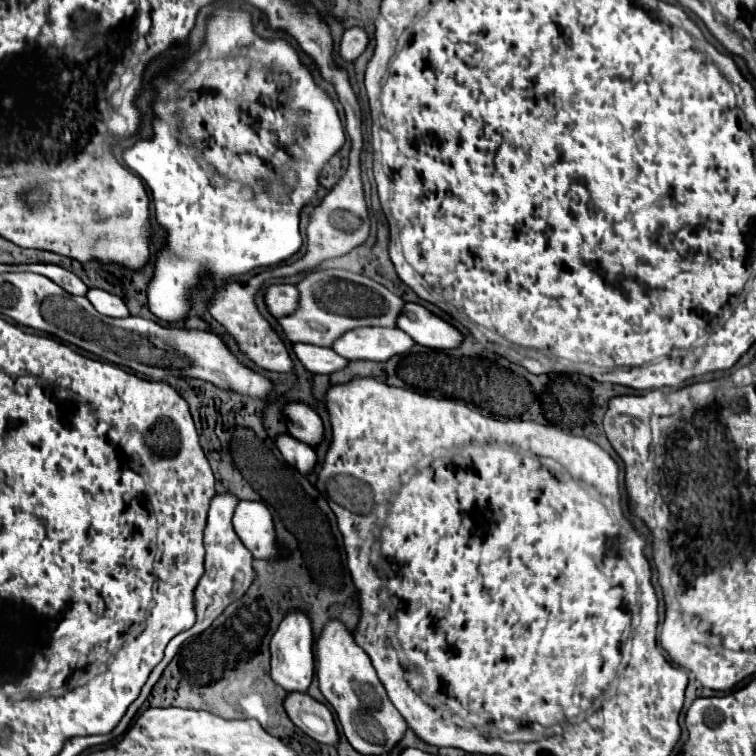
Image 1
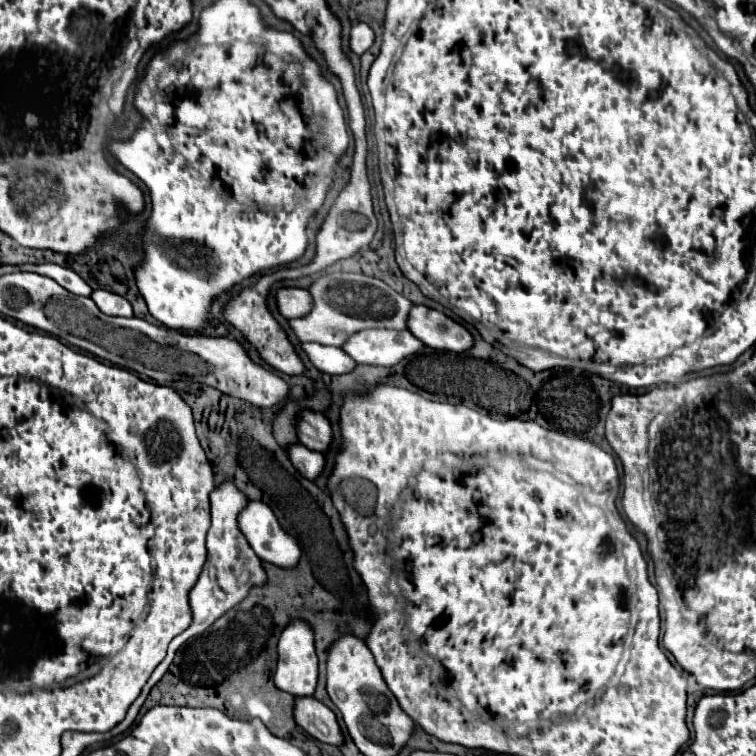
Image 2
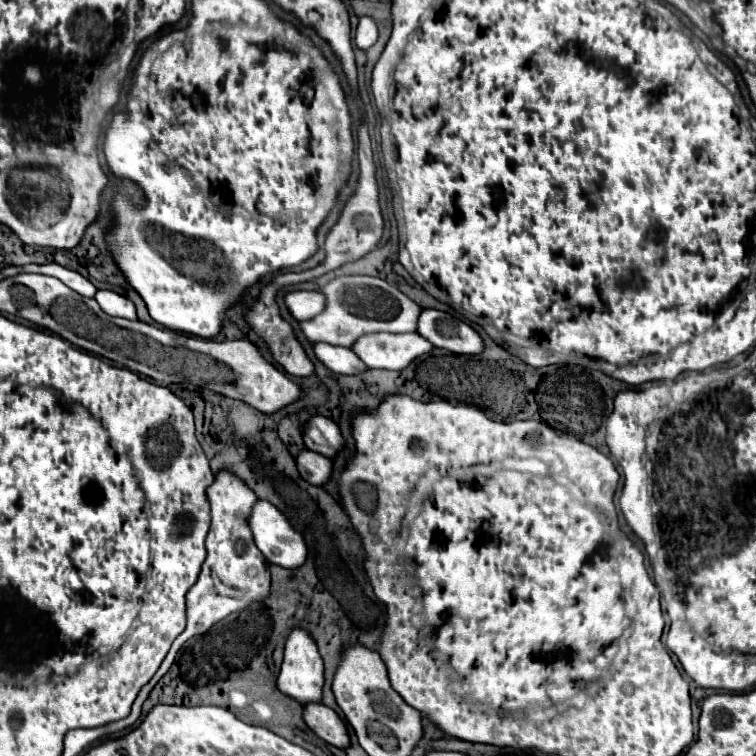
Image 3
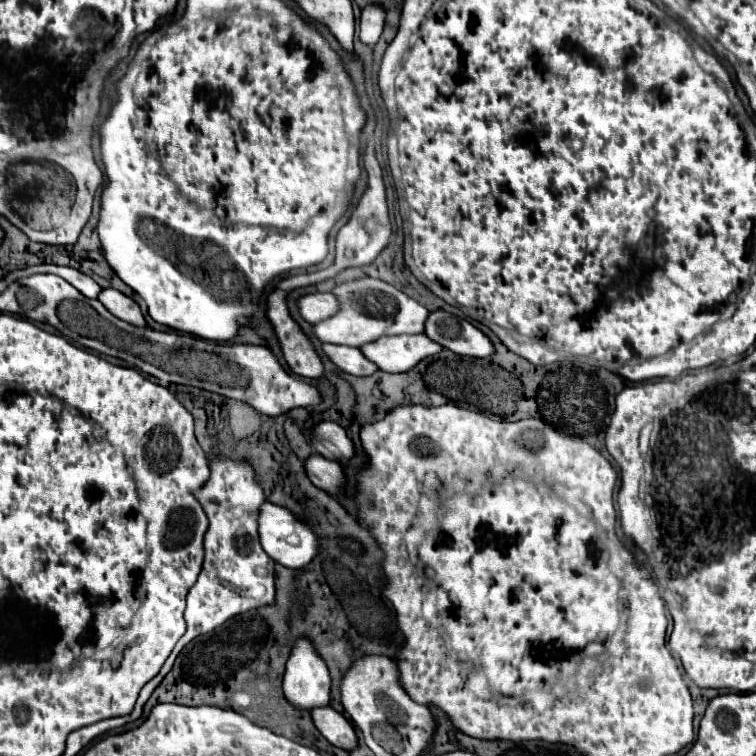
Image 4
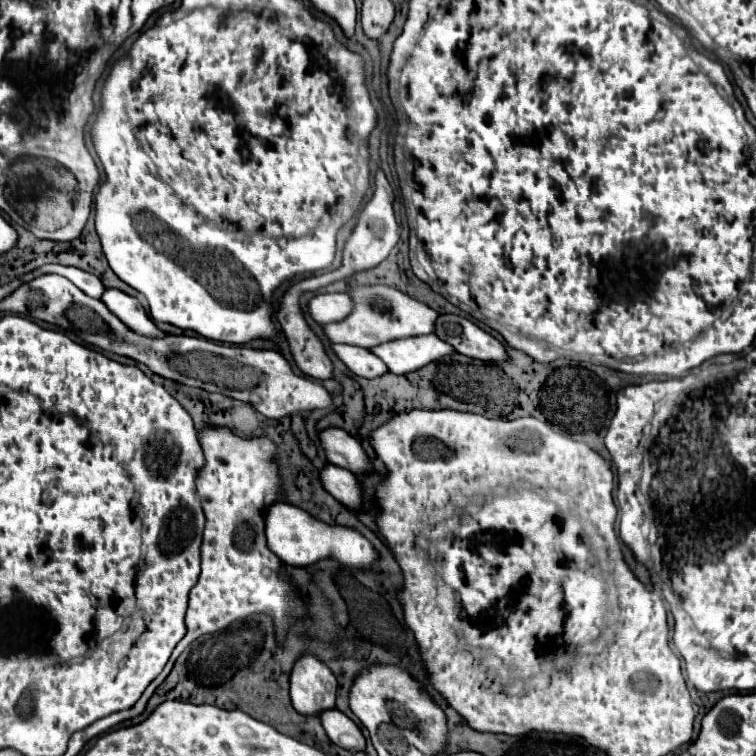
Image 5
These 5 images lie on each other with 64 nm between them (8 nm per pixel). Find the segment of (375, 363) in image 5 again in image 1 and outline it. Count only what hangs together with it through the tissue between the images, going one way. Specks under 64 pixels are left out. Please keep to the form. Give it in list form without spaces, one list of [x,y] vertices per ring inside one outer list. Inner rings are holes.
[[[292,344],[292,352],[300,360],[300,364],[312,374],[330,374],[342,370],[348,364],[348,360],[338,356],[332,348],[312,344]]]

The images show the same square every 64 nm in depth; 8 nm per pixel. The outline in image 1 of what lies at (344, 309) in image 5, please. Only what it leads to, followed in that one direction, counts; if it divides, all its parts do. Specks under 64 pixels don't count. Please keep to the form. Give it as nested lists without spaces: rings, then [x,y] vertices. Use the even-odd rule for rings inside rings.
[[[290,284],[268,286],[264,292],[264,304],[274,318],[288,316],[290,312],[294,312],[294,308],[298,304],[298,292]]]

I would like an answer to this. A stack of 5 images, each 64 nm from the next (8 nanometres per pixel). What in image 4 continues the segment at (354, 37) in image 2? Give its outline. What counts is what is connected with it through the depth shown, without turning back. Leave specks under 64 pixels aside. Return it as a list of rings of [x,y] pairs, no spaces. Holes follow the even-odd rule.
[[[368,6],[360,16],[360,42],[374,46],[384,28],[384,12],[380,6]]]

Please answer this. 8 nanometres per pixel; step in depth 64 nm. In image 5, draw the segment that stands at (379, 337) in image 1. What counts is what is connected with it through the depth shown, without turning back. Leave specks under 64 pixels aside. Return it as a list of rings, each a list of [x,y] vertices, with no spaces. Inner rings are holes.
[[[414,336],[404,340],[390,340],[388,344],[378,344],[370,348],[374,356],[378,356],[388,372],[392,374],[408,374],[430,362],[436,362],[448,354],[452,354],[452,346],[442,342],[438,336]]]

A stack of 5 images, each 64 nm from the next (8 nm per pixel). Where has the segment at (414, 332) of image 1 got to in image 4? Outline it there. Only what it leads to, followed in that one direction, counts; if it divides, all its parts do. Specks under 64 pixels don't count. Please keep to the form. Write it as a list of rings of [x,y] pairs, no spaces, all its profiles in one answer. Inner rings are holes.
[[[436,310],[428,314],[424,334],[436,344],[442,344],[444,348],[460,356],[484,358],[494,352],[494,346],[486,334],[482,334],[468,320],[456,318],[454,314],[444,310]]]

